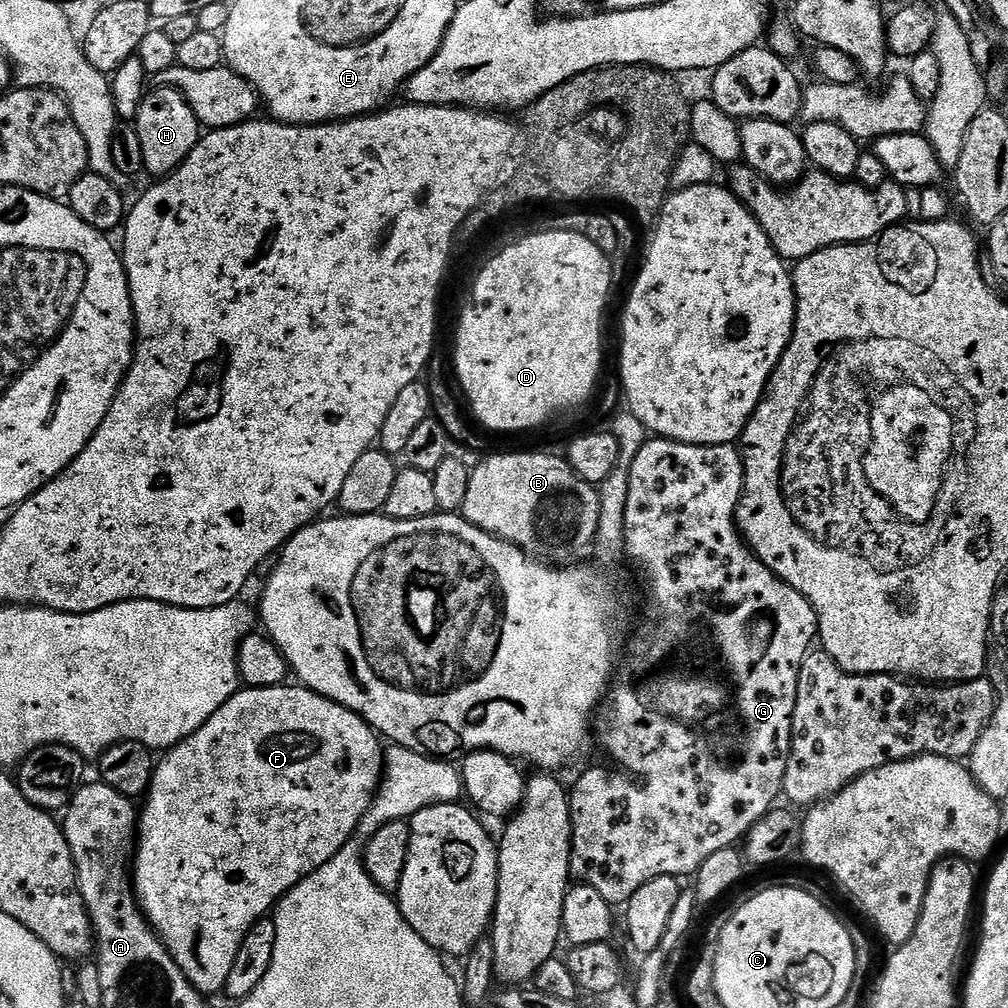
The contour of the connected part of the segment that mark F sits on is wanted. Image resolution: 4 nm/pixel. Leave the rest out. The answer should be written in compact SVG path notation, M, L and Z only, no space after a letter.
M241 687L240 691L225 702L222 710L211 716L196 733L163 753L164 761L160 760L152 773L152 783L144 800L148 801L144 808L142 804L138 812L138 839L134 849L134 863L130 868L136 903L140 905L140 910L152 929L160 936L160 941L170 950L174 962L178 962L182 974L186 974L191 984L208 998L212 998L215 992L225 991L226 978L230 978L234 958L238 958L238 950L242 950L242 942L246 934L250 934L252 927L265 919L291 888L326 866L326 862L330 862L330 858L334 858L334 854L338 854L342 846L346 846L357 835L360 823L380 789L384 774L386 748L375 728L368 725L356 712L343 708L333 700L327 700L325 696L311 692L306 687L288 687Z

